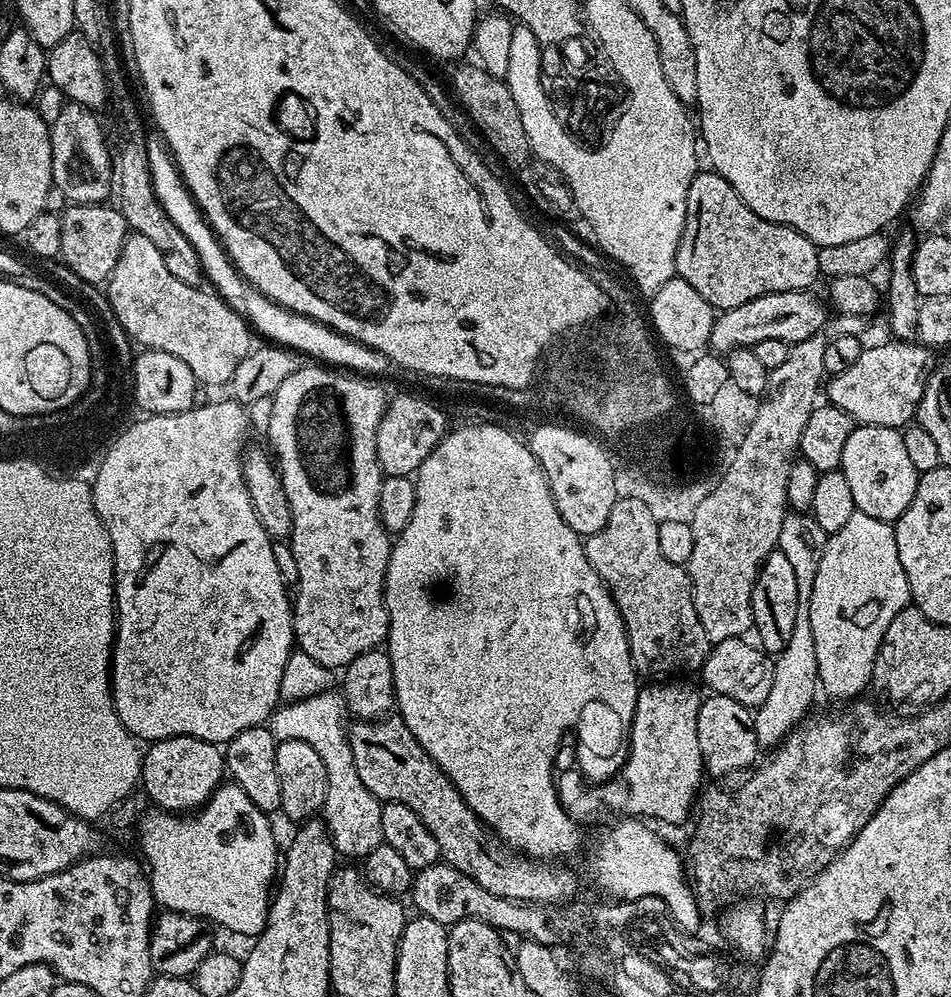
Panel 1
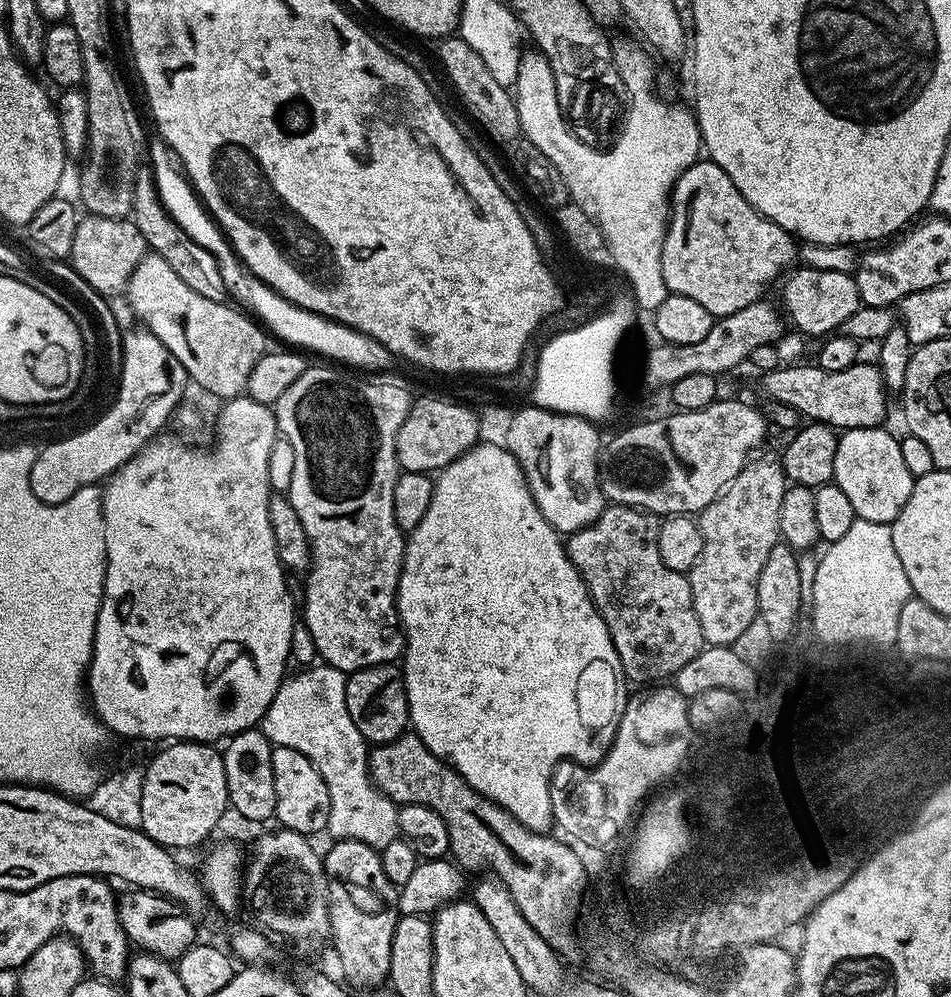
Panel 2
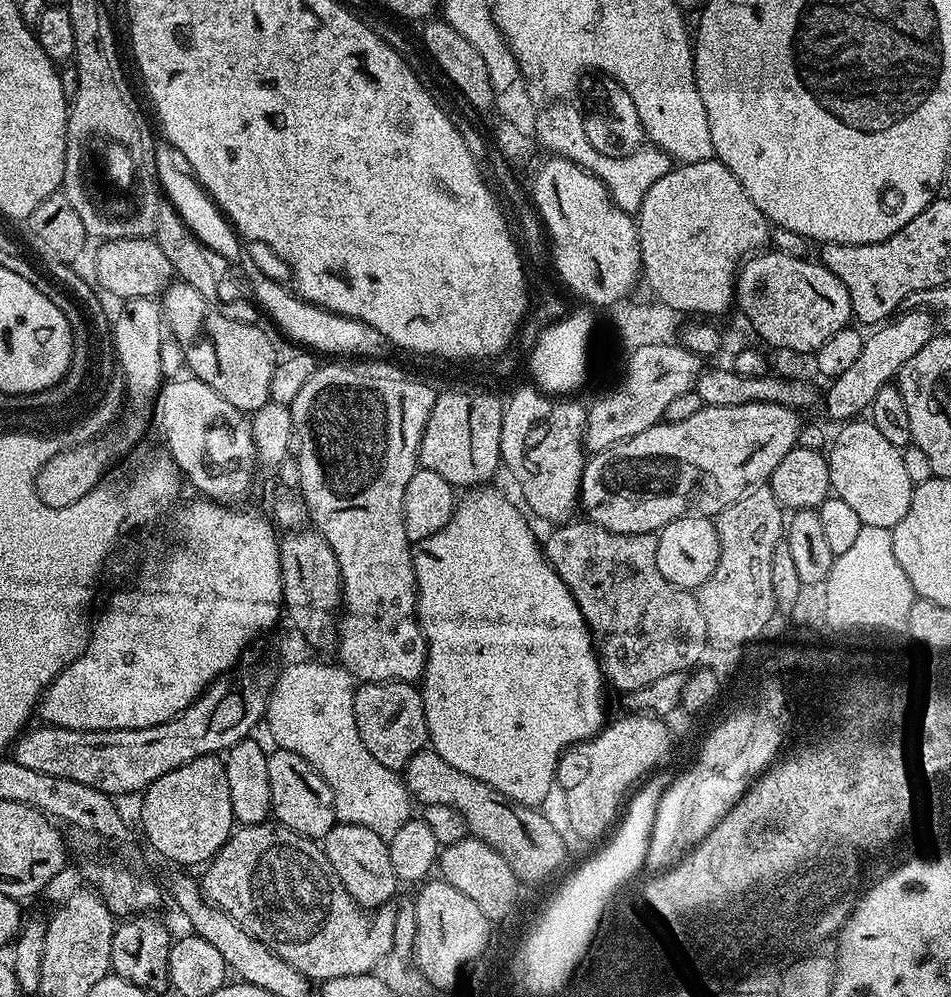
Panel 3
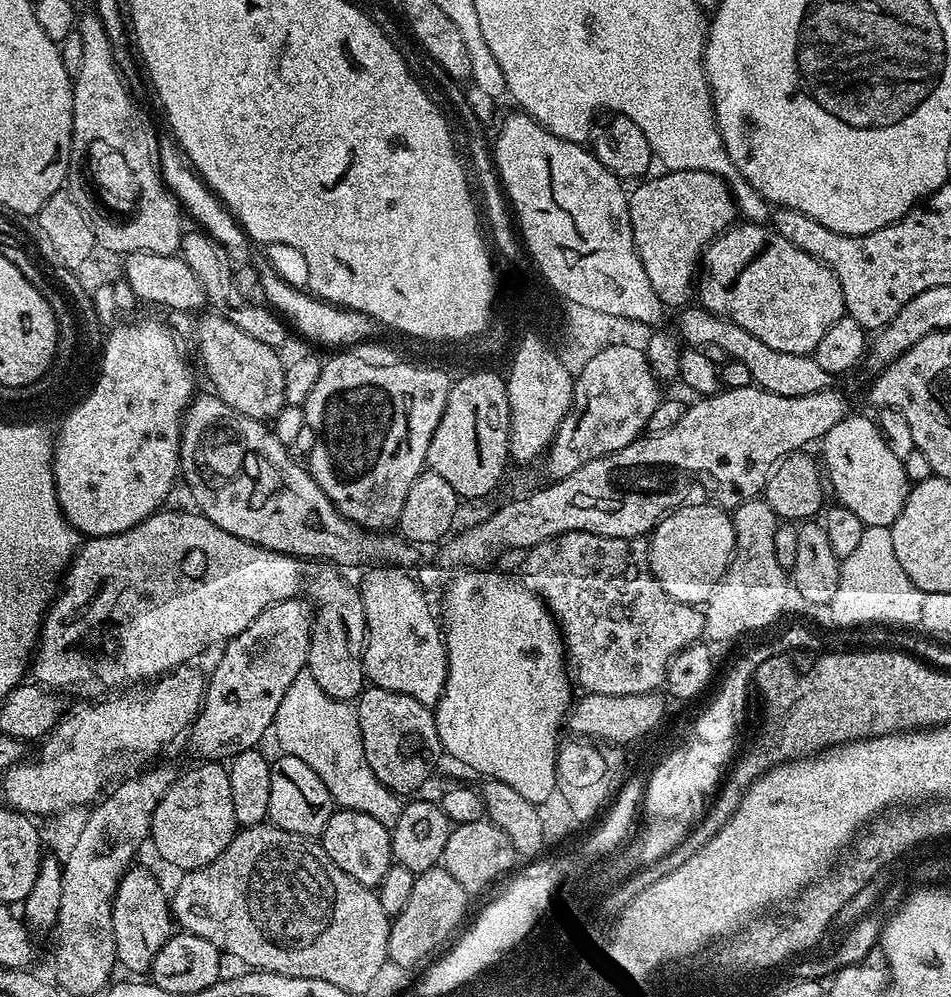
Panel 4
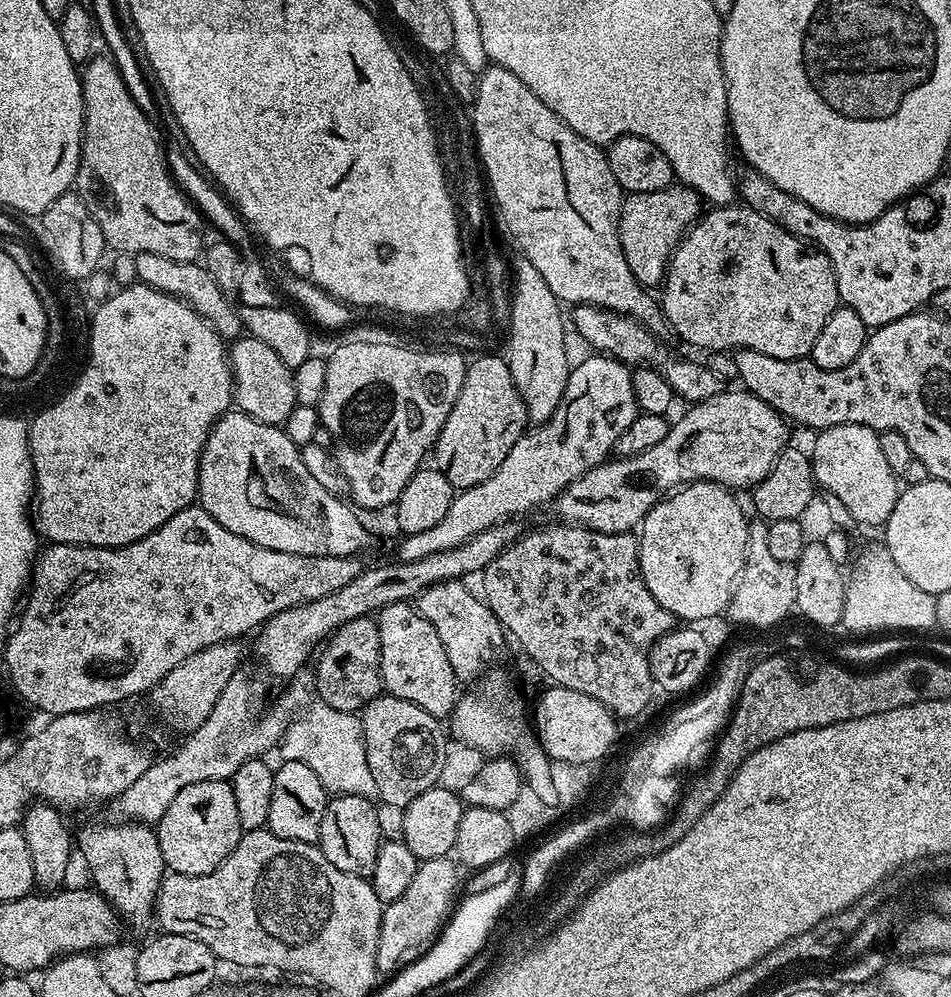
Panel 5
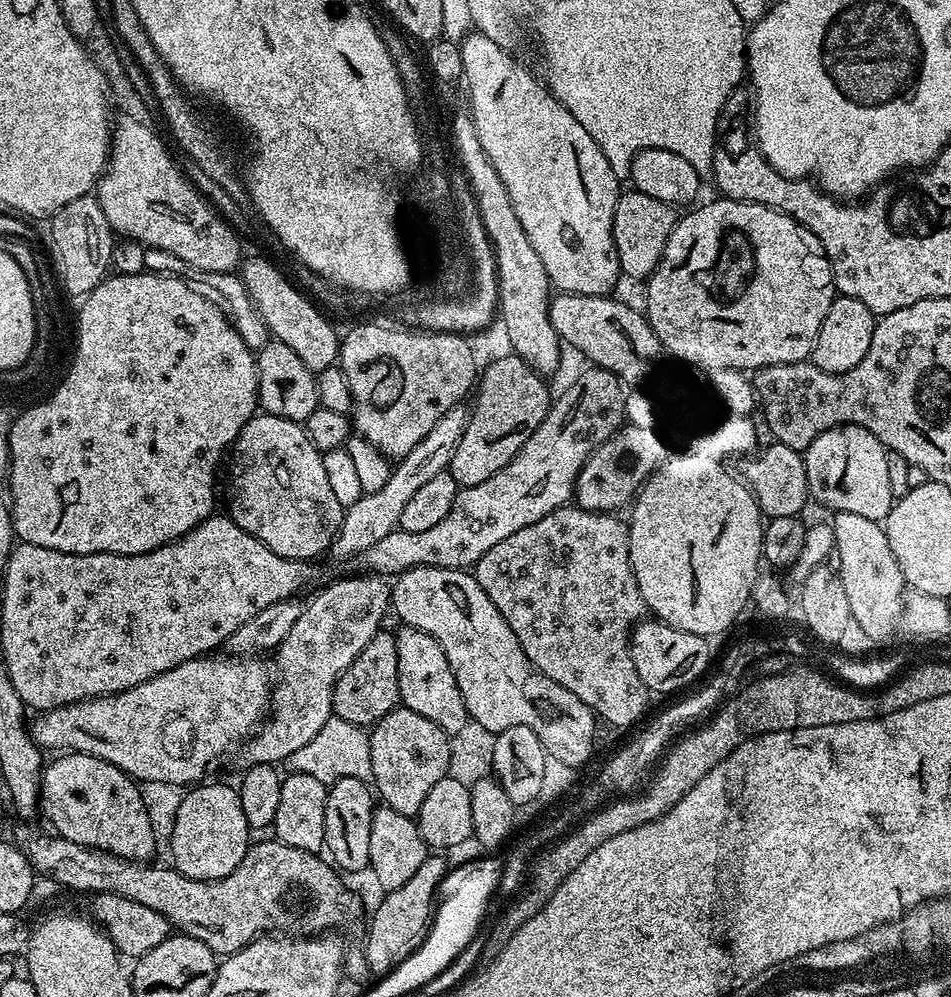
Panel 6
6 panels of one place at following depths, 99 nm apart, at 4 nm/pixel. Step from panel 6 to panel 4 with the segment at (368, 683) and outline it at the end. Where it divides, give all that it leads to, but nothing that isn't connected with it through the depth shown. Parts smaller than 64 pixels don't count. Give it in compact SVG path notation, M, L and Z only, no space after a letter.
M320 567L313 576L311 573L306 584L307 595L314 605L306 671L312 675L314 682L318 682L318 686L322 686L322 690L326 690L326 694L330 694L330 698L352 702L366 687L364 641L368 639L368 627L364 603L357 585L352 585L339 567Z

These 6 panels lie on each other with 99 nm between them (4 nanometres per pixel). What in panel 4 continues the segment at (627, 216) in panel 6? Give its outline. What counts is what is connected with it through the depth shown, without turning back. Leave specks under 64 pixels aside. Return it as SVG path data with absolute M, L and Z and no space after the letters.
M664 170L661 173L661 176L653 175L637 183L636 189L631 189L628 213L630 226L634 230L636 253L638 258L642 258L642 266L646 270L646 278L650 278L650 286L654 286L654 294L658 294L660 301L669 309L676 307L679 309L689 303L688 295L691 292L693 295L705 248L720 233L737 223L738 213L736 203L732 201L732 191L728 189L723 176L715 176L706 170L678 170L677 172Z

